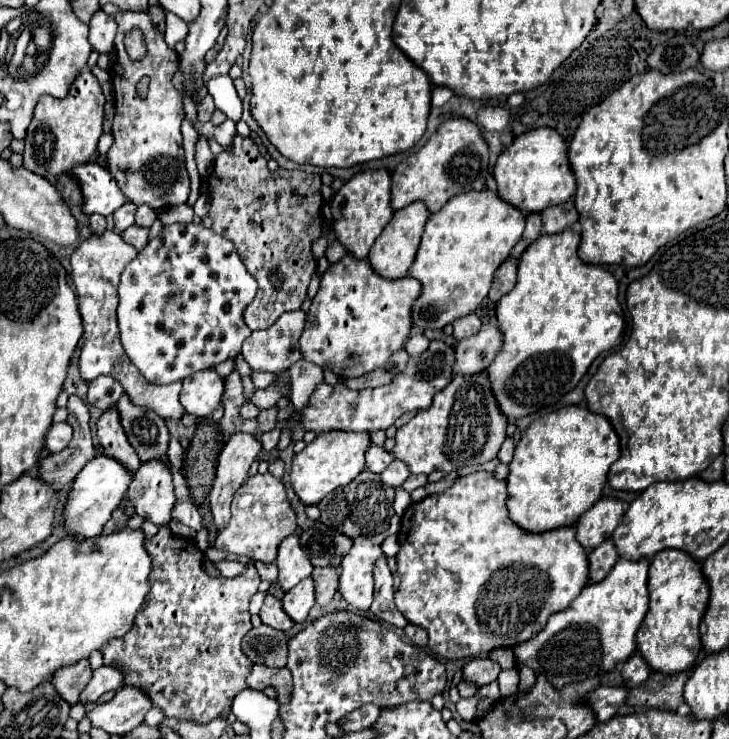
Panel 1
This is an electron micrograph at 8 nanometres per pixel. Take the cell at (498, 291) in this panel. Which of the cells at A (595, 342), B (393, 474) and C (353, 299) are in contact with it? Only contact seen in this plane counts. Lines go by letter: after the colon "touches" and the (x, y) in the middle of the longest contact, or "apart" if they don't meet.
A: touches (514, 285)
B: apart
C: apart

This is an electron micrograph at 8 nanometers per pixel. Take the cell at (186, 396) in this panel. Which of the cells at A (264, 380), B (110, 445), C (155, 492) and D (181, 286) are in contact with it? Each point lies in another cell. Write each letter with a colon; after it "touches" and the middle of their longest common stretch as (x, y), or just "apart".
A: apart
B: apart
C: apart
D: touches (197, 371)

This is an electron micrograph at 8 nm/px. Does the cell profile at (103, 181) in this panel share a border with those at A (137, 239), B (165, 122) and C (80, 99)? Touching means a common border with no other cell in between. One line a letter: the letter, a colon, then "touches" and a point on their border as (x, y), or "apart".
A: apart
B: touches (117, 184)
C: touches (78, 164)

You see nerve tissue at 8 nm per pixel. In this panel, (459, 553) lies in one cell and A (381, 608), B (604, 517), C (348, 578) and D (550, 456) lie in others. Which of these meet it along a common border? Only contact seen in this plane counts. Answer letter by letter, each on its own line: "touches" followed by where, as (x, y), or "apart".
A: touches (398, 609)
B: touches (578, 541)
C: touches (399, 525)
D: touches (519, 526)

